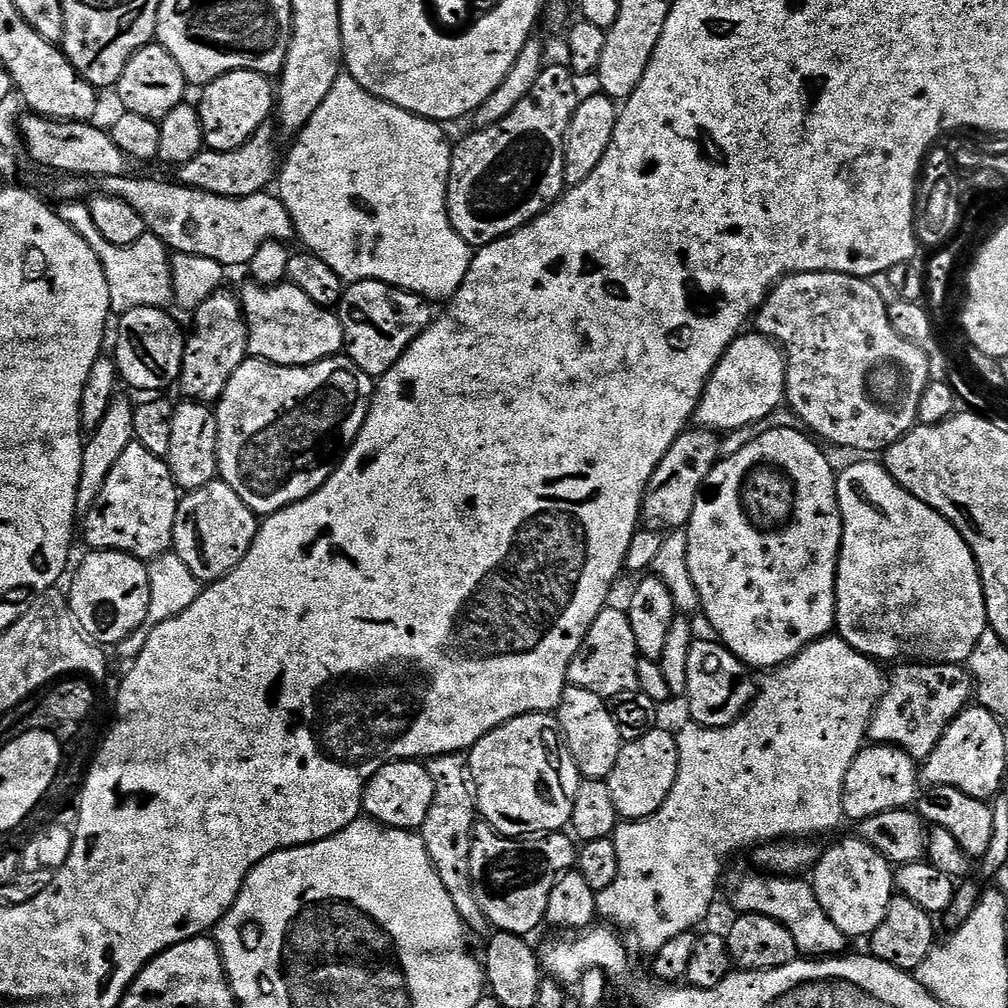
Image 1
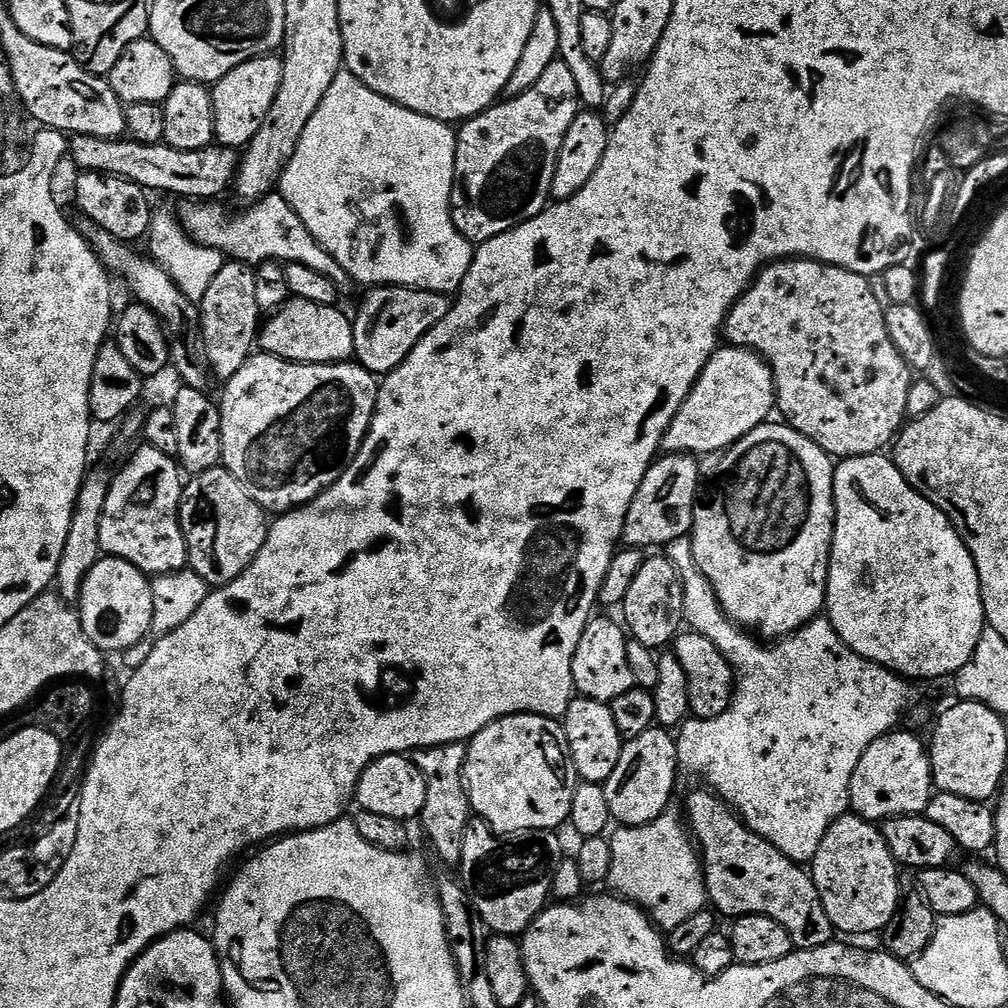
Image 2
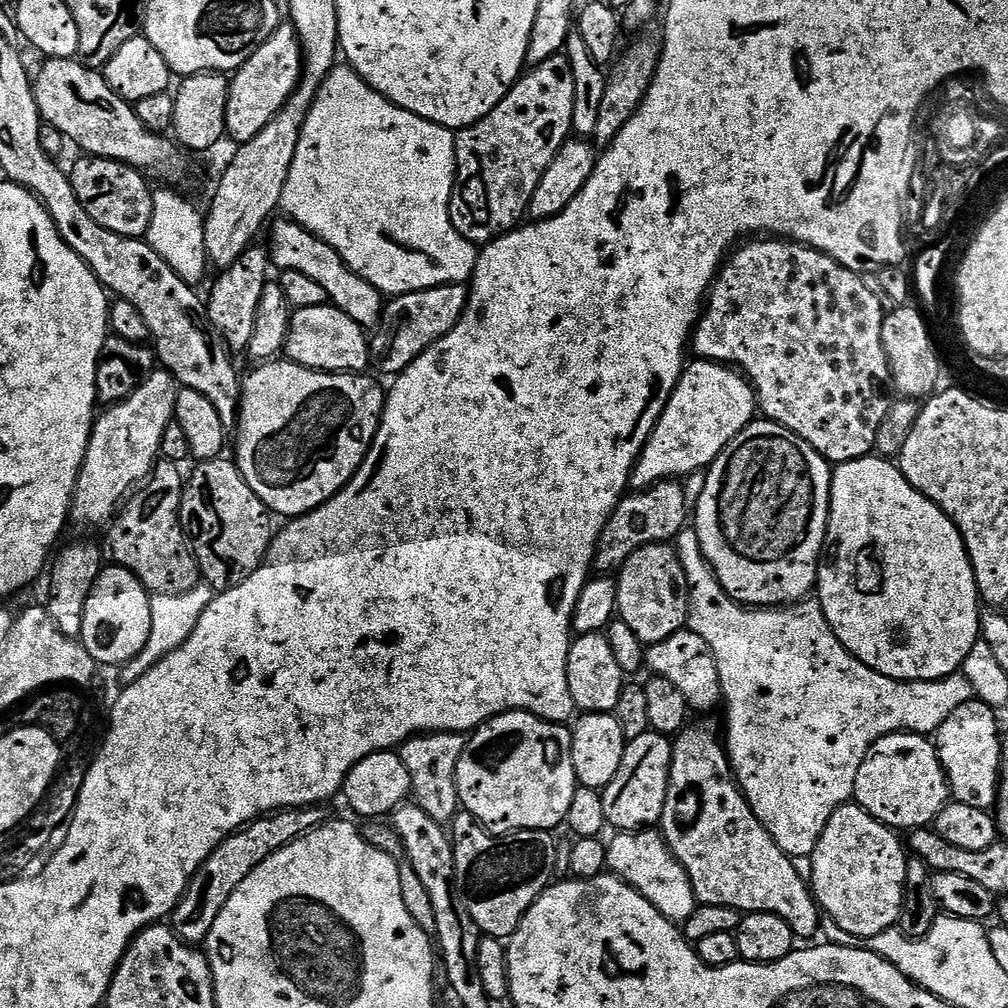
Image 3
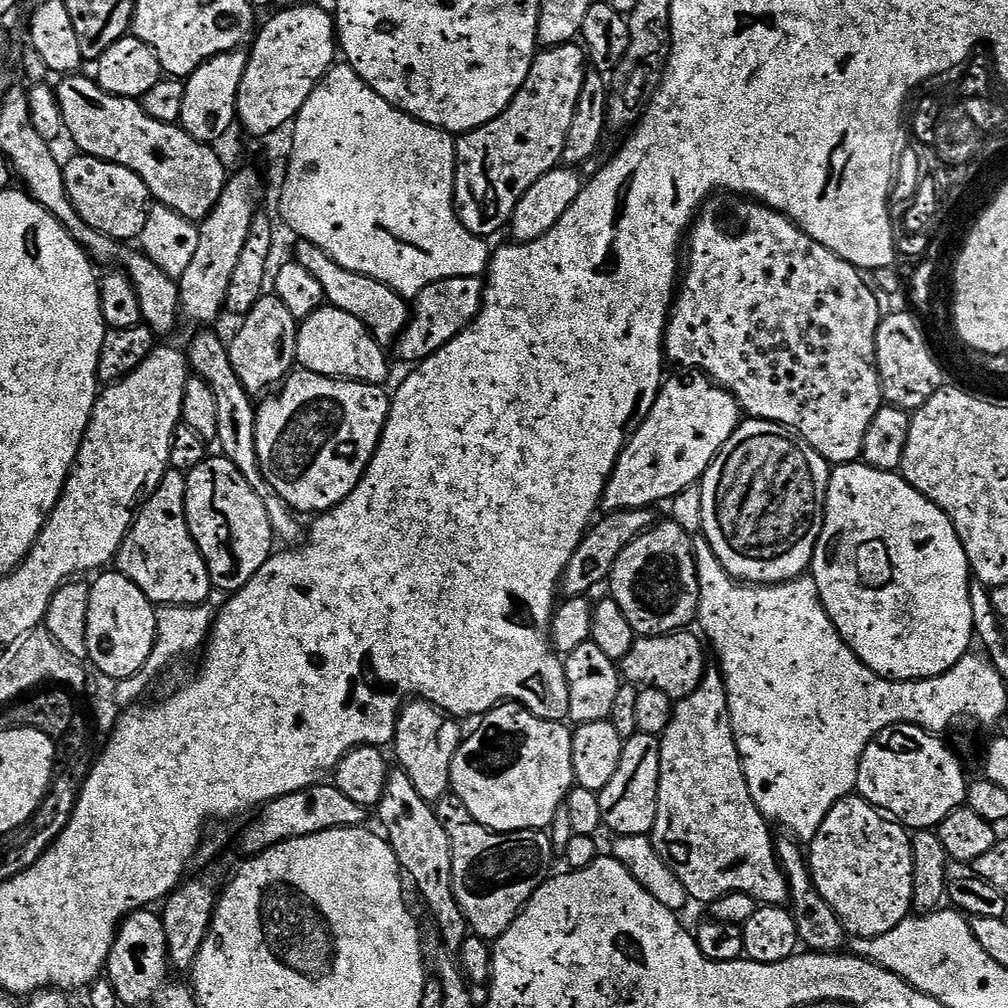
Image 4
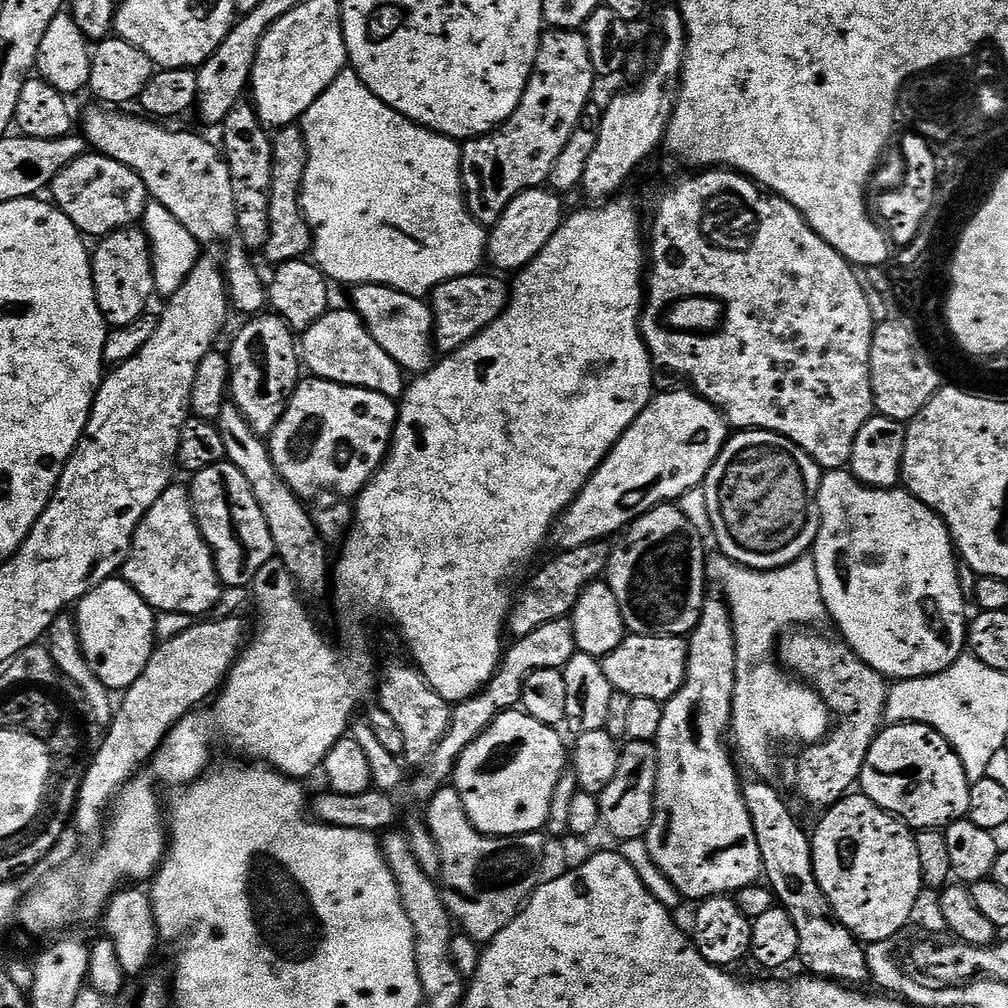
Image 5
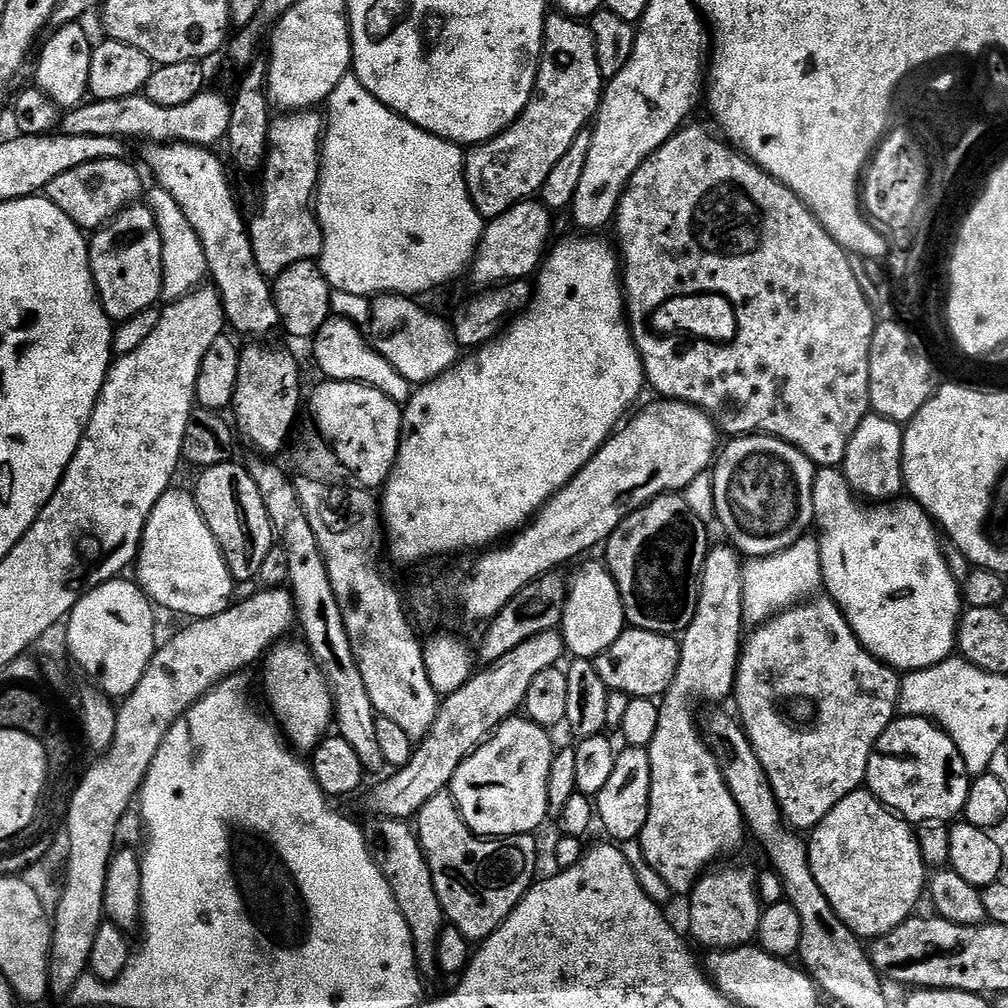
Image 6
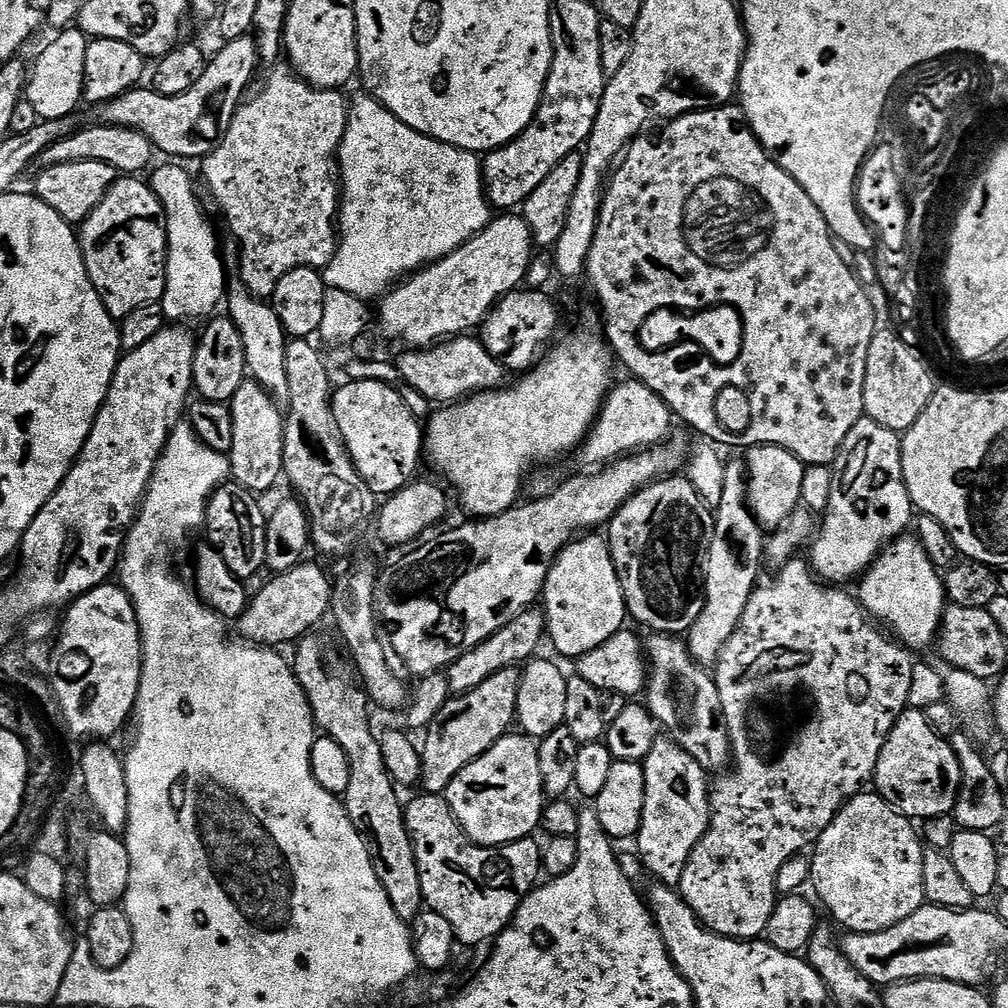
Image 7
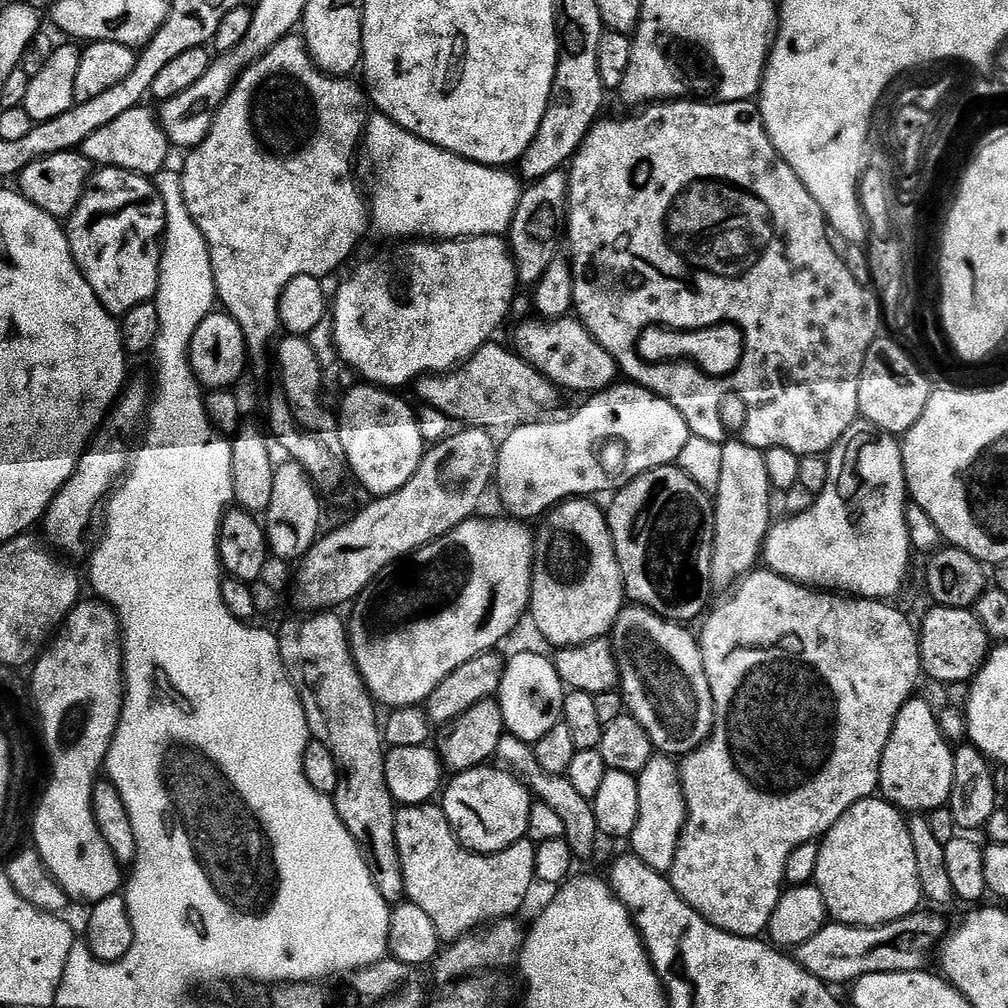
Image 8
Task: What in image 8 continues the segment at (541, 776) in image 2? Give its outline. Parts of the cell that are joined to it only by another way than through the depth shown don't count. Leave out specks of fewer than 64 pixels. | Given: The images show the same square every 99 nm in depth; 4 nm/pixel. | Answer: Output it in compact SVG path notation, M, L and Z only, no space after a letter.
M503 766L492 767L457 772L442 792L442 807L457 838L465 848L481 854L501 852L525 839L534 803L528 785L515 772Z

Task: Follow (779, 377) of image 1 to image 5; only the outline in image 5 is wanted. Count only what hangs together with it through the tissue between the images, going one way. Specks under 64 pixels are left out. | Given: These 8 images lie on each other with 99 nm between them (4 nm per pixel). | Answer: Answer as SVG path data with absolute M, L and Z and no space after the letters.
M687 390L688 392L664 392L653 395L651 402L646 406L646 410L642 410L642 414L638 414L635 422L626 430L626 434L622 434L622 438L610 450L610 454L602 461L600 468L594 470L594 474L586 482L586 486L578 495L572 499L572 505L567 508L563 516L557 519L554 525L554 544L556 540L557 549L567 550L569 548L577 548L583 544L595 544L597 542L607 541L607 536L615 537L617 534L623 533L628 525L634 523L642 514L649 512L651 508L657 508L660 504L679 501L680 497L687 494L691 488L698 488L703 485L704 480L708 477L708 471L714 466L714 462L718 458L718 454L724 449L724 444L727 442L730 435L729 425L721 414L719 408L715 408L709 400L703 400L697 396L695 391Z

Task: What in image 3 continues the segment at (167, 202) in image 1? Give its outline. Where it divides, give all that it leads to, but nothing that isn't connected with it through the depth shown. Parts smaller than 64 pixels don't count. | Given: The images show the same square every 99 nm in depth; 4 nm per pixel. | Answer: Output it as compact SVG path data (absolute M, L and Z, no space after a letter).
M287 218L278 220L271 225L271 228L273 227L272 241L267 241L266 244L271 263L275 267L277 264L277 269L286 272L298 270L302 274L306 274L306 278L314 278L314 282L318 282L318 286L322 286L322 290L326 290L329 301L335 307L350 314L350 318L354 318L354 322L361 324L365 330L375 329L376 325L380 323L380 315L383 314L386 303L382 293L374 286L370 286L370 282L366 282L366 278L349 270L346 262L342 262L340 255L330 246L326 246L326 242L322 242L322 238L310 234L310 230L306 230L298 222Z

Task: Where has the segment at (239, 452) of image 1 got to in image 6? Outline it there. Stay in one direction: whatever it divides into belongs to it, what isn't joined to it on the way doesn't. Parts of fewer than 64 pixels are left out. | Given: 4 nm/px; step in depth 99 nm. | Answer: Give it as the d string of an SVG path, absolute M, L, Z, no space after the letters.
M325 379L312 392L312 416L320 432L329 440L331 451L349 473L356 475L355 483L369 490L383 489L395 470L396 457L404 418L401 405L368 384Z

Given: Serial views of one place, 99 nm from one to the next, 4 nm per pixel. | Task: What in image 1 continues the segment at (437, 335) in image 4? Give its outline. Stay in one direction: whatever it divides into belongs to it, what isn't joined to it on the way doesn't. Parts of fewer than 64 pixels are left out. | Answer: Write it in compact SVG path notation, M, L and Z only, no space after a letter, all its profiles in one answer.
M377 280L349 283L338 305L340 325L344 331L344 352L365 374L373 378L385 376L402 358L402 354L434 319L433 305L423 296L407 292Z

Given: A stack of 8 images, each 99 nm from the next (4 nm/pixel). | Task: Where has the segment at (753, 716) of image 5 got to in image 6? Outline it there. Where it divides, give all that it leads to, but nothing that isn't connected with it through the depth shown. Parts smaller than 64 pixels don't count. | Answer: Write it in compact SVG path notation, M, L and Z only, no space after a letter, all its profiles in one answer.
M801 535L789 548L778 554L758 556L743 561L743 619L749 625L752 623L752 626L759 626L799 602L815 597L821 591L824 575L822 575L820 542L815 535L808 535Z

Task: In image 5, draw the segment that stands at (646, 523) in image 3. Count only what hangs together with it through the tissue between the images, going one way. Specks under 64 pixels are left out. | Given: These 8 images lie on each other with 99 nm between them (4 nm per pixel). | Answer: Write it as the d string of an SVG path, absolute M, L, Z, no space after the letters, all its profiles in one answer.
M597 542L595 544L583 544L577 548L569 548L561 551L560 556L556 556L524 589L519 589L515 597L512 610L508 614L506 628L509 633L513 632L513 637L519 638L526 634L531 634L533 630L538 630L538 626L546 626L546 622L554 622L571 617L574 606L578 598L587 590L589 584L597 583L605 575L608 567L608 554L610 548L607 543Z

